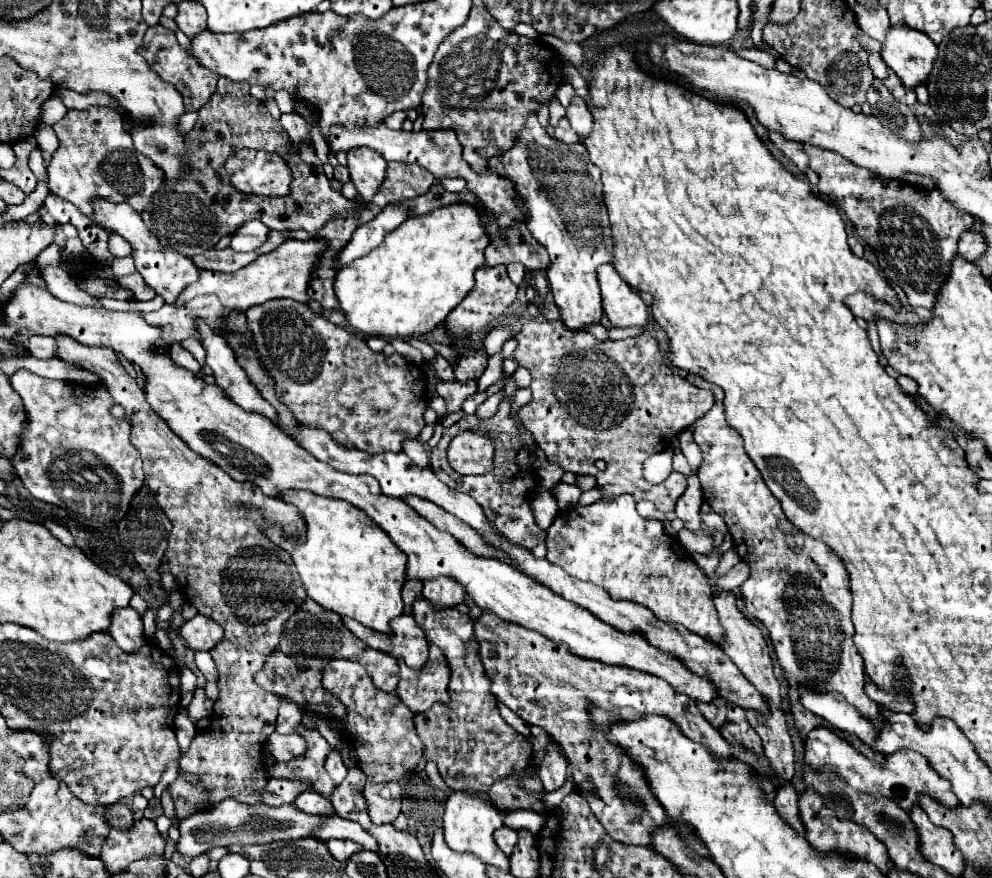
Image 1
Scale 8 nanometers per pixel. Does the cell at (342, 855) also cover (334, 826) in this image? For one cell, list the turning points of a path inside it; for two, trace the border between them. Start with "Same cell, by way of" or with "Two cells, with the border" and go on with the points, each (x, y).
Two cells, with the border (325, 842), (326, 840), (334, 838), (340, 840), (351, 840), (360, 843), (364, 847), (364, 849)

